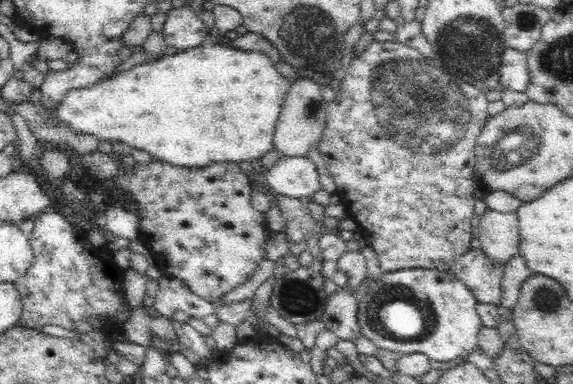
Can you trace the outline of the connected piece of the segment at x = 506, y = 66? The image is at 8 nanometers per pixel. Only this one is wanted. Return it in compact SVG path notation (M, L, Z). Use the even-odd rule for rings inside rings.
M505 47L500 57L499 84L511 91L525 91L529 83L527 54Z

